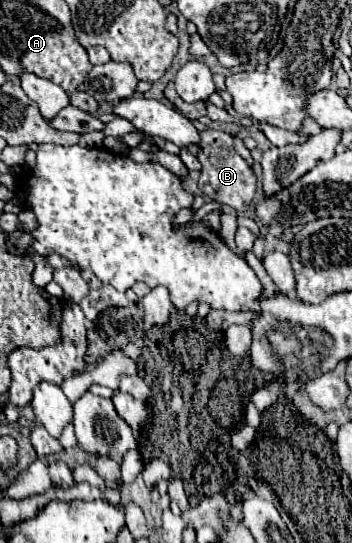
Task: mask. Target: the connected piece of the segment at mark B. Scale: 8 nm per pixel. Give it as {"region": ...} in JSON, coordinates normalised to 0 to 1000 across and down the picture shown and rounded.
{"region":[[[582,238],[571,241],[571,263],[565,263],[565,300],[571,308],[571,322],[565,322],[565,348],[599,363],[616,374],[651,378],[673,389],[702,389],[702,381],[713,378],[719,363],[724,363],[724,319],[713,311],[713,304],[662,274],[662,252],[639,241],[611,241],[611,238]]]}

